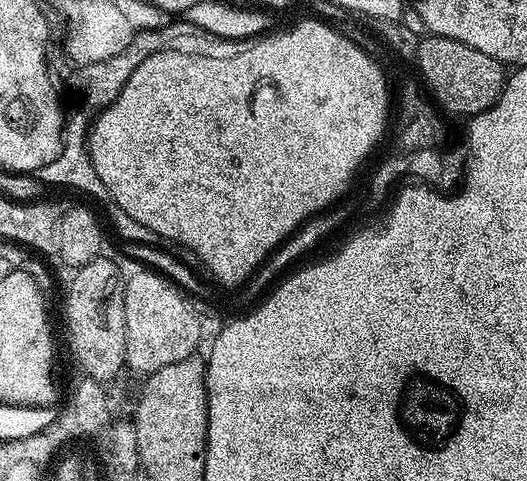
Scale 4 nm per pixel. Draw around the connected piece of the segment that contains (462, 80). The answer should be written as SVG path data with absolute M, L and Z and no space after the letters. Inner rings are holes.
M428 34L419 43L414 64L420 67L423 87L441 109L471 118L495 106L504 89L505 65L474 46L466 46L466 42L454 42L454 38Z

